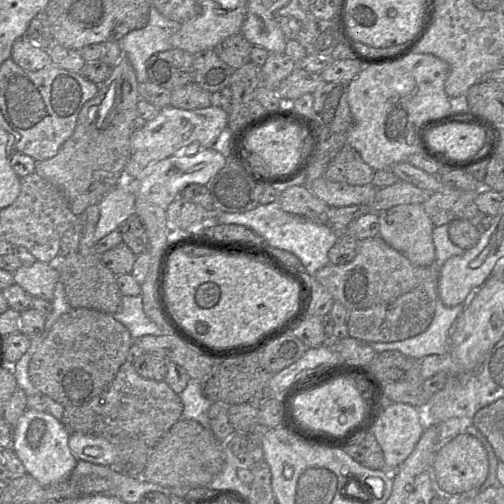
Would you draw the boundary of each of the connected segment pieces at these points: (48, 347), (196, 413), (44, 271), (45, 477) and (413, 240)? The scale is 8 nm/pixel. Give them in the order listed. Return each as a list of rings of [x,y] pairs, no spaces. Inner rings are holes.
[[[72,308],[62,314],[45,333],[38,350],[33,354],[28,374],[33,385],[44,395],[65,406],[82,406],[105,391],[120,367],[127,361],[134,340],[125,325],[112,314],[89,308]]]
[[[190,378],[185,389],[179,394],[183,404],[181,419],[195,420],[210,429],[208,410],[212,402],[202,393],[202,383]]]
[[[36,261],[31,266],[22,265],[13,273],[14,281],[35,298],[52,302],[59,273],[53,264]]]
[[[27,409],[13,428],[12,449],[23,463],[28,474],[43,484],[66,481],[77,464],[77,459],[69,448],[70,432],[48,412]]]
[[[402,204],[378,213],[379,234],[387,245],[401,253],[415,266],[430,266],[435,262],[432,232],[434,225],[422,204]]]

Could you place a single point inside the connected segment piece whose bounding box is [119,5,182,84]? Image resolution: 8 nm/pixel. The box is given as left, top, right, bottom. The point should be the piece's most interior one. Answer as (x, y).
(139, 45)

